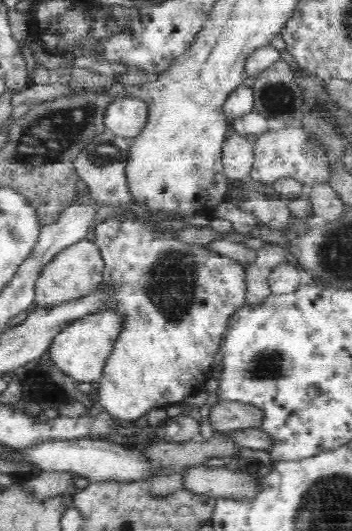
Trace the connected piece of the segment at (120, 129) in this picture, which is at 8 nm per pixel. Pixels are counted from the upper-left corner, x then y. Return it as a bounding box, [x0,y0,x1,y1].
[105,98,149,139]

